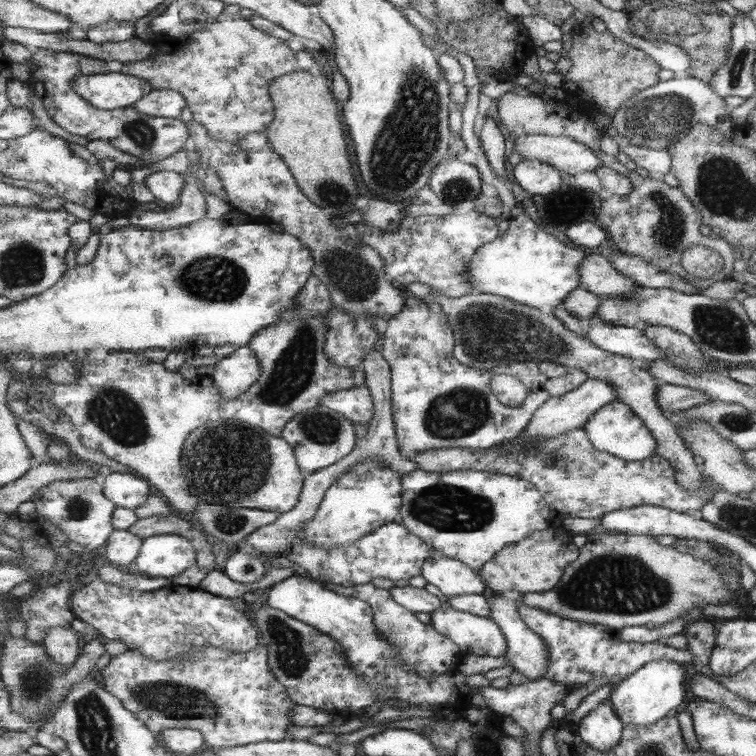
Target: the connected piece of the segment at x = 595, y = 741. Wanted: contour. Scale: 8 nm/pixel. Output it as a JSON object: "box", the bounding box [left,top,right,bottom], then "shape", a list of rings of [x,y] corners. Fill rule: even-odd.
{"box":[577,698,626,752],"shape":[[[607,698],[580,720],[577,730],[580,738],[592,748],[605,752],[621,743],[626,725],[615,712],[610,698]]]}

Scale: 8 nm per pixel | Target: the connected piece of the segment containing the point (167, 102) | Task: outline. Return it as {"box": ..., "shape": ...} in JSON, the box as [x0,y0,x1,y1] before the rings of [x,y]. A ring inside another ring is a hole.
{"box":[133,89,188,118],"shape":[[[155,89],[144,99],[133,104],[135,109],[149,116],[180,118],[181,112],[188,106],[185,96],[176,90]]]}

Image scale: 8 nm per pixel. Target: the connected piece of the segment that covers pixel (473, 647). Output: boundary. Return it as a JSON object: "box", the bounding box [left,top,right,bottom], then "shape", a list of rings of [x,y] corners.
{"box":[430,604,507,656],"shape":[[[443,604],[430,616],[433,627],[451,638],[464,655],[506,656],[507,637],[491,617],[463,612],[450,604]]]}

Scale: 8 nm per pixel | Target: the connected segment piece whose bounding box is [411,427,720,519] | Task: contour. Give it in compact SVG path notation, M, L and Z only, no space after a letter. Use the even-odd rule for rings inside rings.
M584 427L567 431L565 434L549 437L549 439L517 439L505 442L500 446L481 451L465 448L437 449L421 452L413 456L414 463L425 472L447 473L453 471L475 470L478 472L496 473L521 478L533 483L543 494L545 500L555 513L568 514L573 518L597 518L608 515L623 508L633 508L643 504L651 504L661 508L669 508L679 511L681 514L701 511L701 508L711 502L711 496L720 490L719 484L710 478L704 477L705 485L699 489L687 491L678 482L677 470L671 461L659 454L647 458L647 460L628 461L619 456L603 452L593 445L589 439L589 433Z

